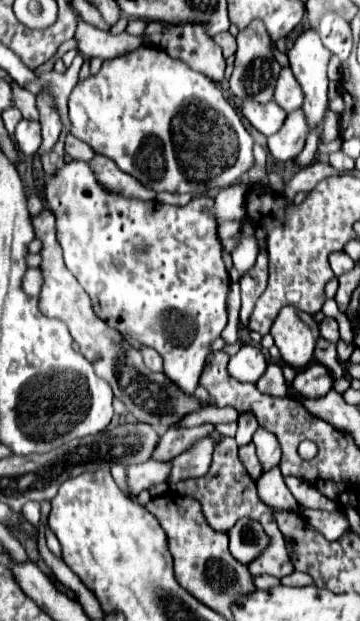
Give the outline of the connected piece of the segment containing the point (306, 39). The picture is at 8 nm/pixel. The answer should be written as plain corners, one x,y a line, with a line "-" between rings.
304,30
290,48
288,58
290,68
304,92
302,108
308,118
308,126
314,128
322,120
326,108
326,90
328,90
326,70
332,52
324,48
316,30

